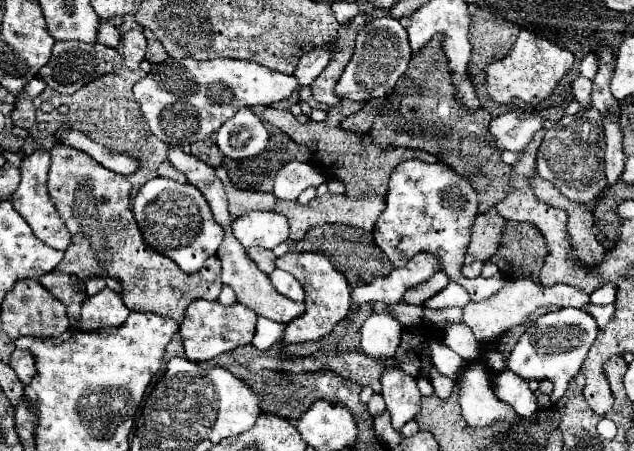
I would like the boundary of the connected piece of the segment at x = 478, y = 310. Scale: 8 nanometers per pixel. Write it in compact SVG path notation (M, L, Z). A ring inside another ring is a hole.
M519 278L519 280L509 280L499 292L495 292L493 296L489 296L481 302L469 302L463 308L463 324L467 324L473 330L475 338L479 342L491 342L493 338L497 338L497 334L503 334L511 326L525 322L527 316L541 306L583 308L585 304L589 304L589 294L583 290L577 290L569 284L555 284L551 288L545 288L545 286L537 286L533 280Z

